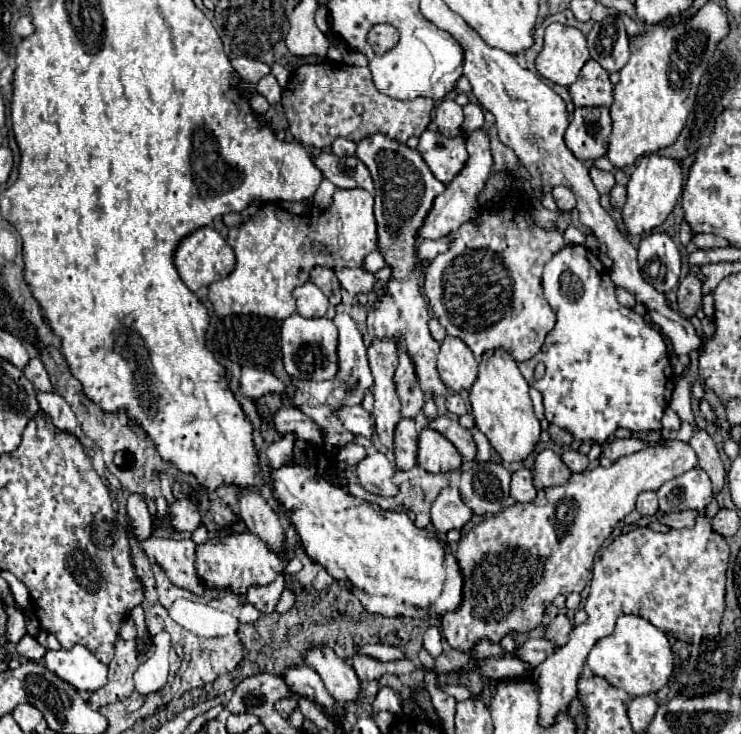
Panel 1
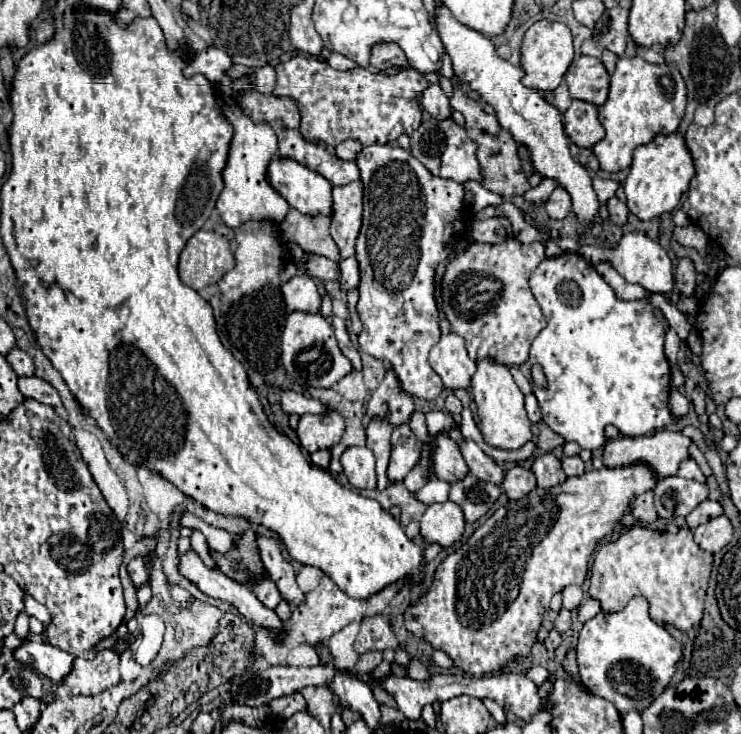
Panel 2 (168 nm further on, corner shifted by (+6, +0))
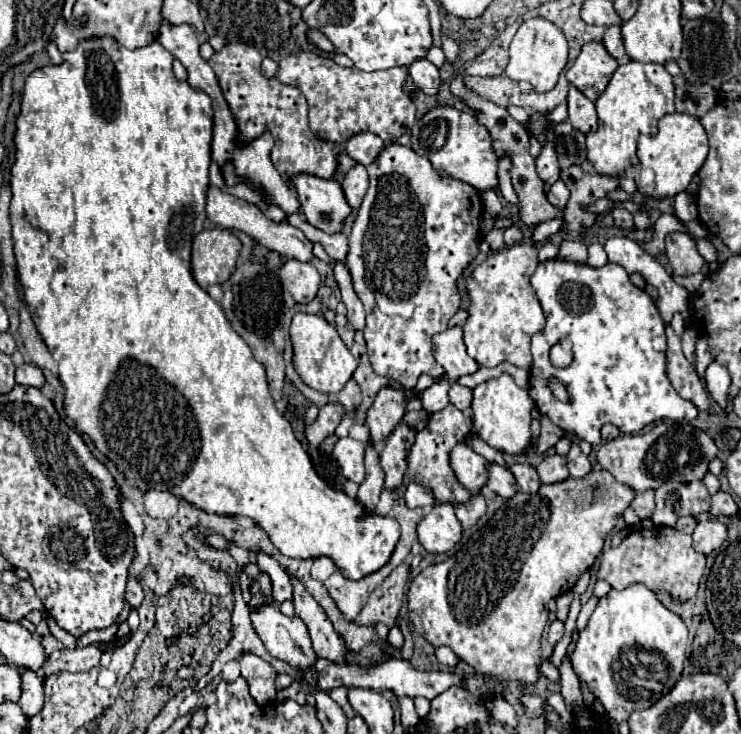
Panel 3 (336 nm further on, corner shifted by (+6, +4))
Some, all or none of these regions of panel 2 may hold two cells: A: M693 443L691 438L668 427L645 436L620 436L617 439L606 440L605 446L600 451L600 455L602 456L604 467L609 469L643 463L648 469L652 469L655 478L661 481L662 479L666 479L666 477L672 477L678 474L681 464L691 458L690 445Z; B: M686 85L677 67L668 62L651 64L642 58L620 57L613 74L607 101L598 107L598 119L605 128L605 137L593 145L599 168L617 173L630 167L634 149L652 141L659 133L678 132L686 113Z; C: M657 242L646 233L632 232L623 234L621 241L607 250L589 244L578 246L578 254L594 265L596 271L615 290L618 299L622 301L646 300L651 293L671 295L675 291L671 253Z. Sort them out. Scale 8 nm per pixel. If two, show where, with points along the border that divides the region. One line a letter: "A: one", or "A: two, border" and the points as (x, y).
A: one
B: one
C: two, border (594, 265), (600, 260), (606, 259), (626, 280), (641, 284), (650, 293)

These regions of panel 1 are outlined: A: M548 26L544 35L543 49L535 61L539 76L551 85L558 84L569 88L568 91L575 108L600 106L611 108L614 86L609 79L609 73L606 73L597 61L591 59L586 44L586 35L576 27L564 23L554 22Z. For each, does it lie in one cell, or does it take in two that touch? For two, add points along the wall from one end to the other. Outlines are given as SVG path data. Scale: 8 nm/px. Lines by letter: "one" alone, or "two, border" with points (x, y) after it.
A: two, border (591, 59), (580, 69), (578, 76), (569, 87)

